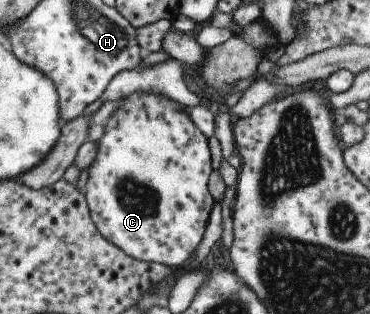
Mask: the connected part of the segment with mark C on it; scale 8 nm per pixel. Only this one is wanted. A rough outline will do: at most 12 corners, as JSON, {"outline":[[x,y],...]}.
{"outline":[[123,98],[84,196],[133,259],[184,267],[215,200],[183,105]]}

